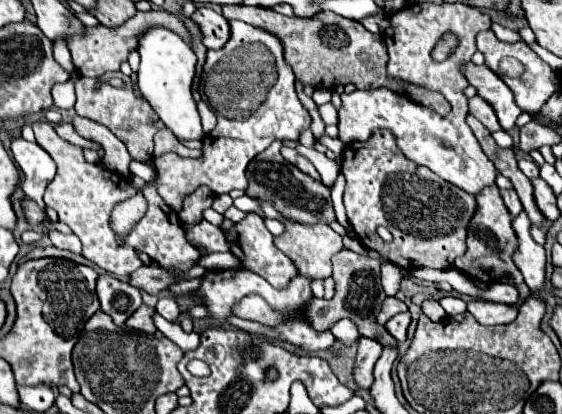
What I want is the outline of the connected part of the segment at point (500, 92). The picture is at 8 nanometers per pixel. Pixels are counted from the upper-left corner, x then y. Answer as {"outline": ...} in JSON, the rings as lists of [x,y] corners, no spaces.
{"outline":[[[471,61],[461,65],[461,73],[469,81],[469,85],[477,89],[477,95],[493,107],[501,127],[505,131],[511,131],[523,111],[517,107],[511,89],[499,79],[499,75],[493,73],[487,65],[475,65]]]}

